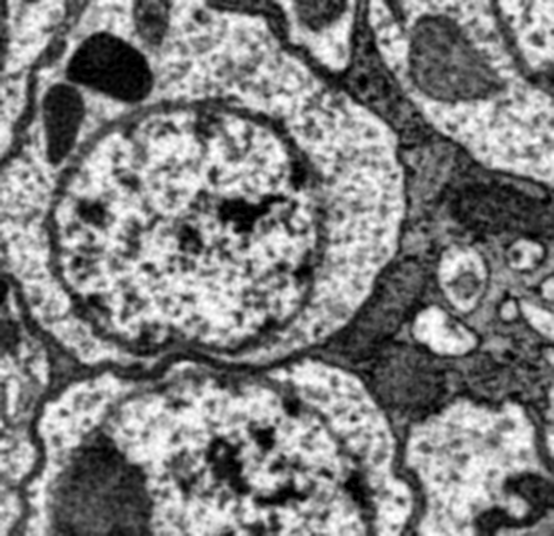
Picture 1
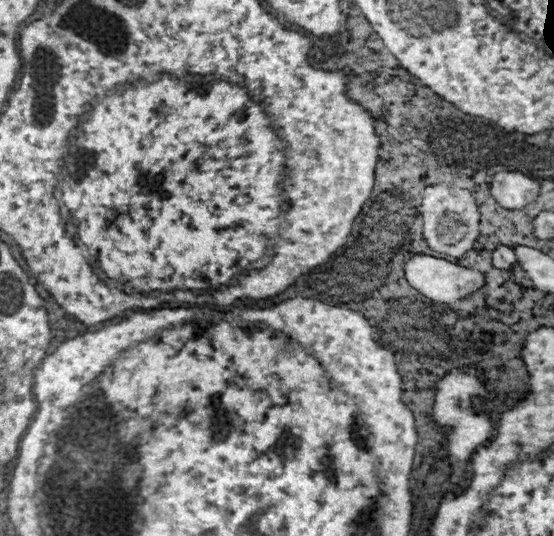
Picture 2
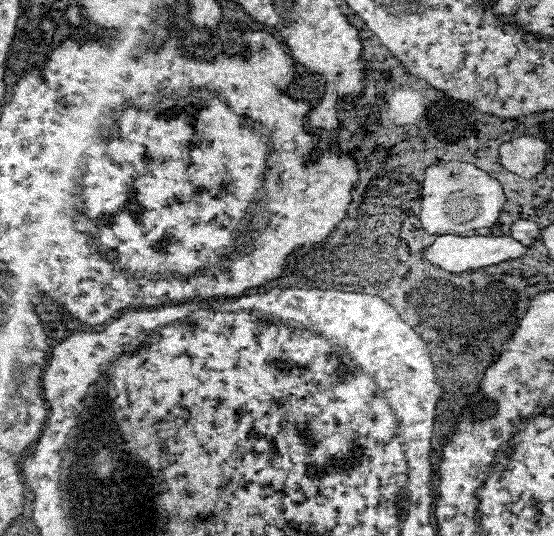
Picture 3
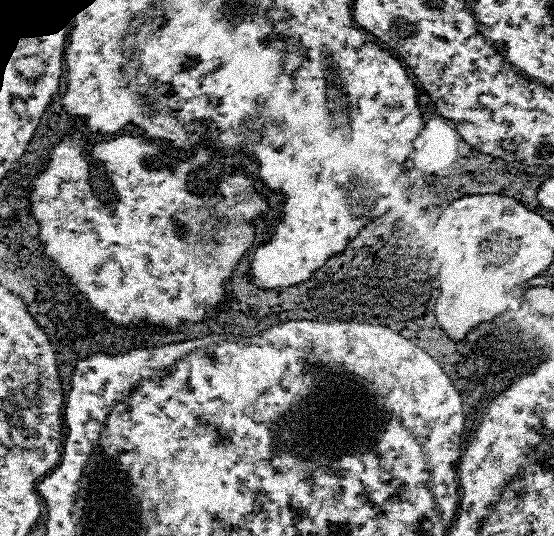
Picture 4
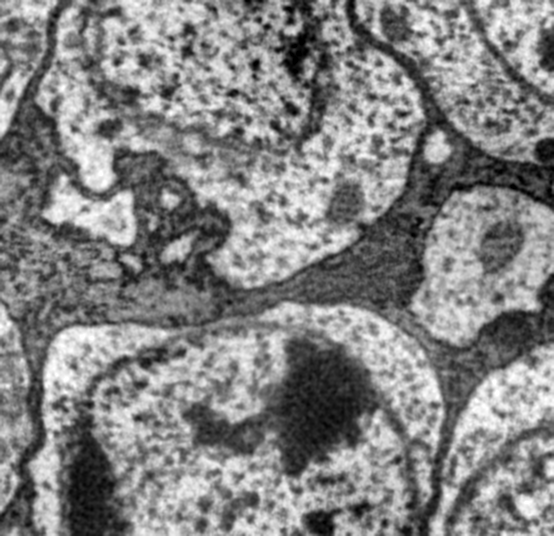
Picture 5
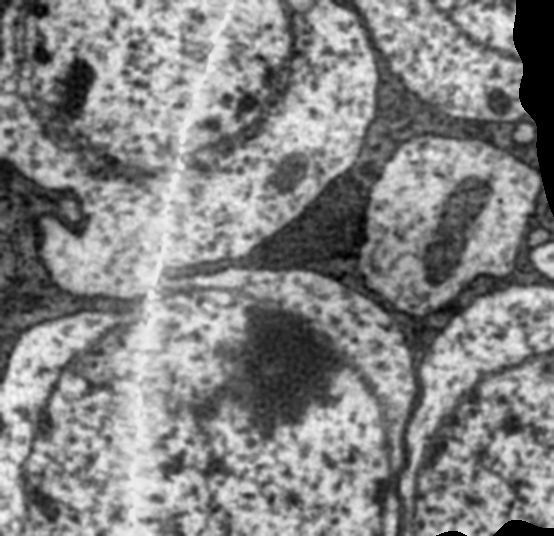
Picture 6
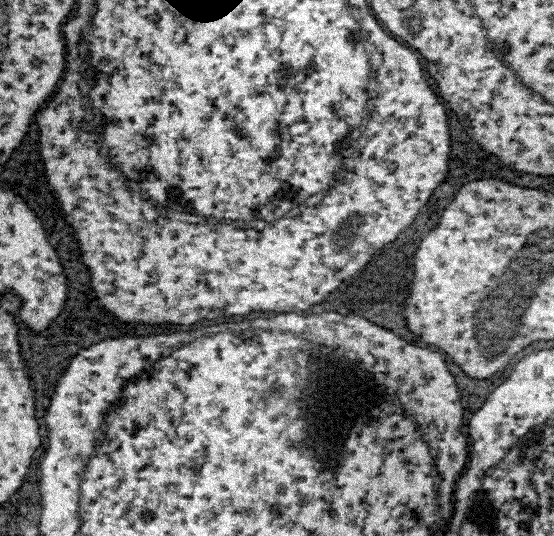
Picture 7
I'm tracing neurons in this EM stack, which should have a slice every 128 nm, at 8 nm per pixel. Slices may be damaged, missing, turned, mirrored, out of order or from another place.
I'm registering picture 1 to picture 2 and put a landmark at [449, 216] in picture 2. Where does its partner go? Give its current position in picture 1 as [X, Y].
[466, 276]

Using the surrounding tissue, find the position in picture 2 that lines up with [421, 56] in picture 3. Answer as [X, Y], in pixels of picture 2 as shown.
[431, 73]

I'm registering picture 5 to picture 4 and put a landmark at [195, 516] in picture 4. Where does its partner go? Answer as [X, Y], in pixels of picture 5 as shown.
[181, 500]

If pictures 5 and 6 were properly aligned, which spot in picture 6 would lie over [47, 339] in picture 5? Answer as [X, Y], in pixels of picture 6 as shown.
[14, 342]

